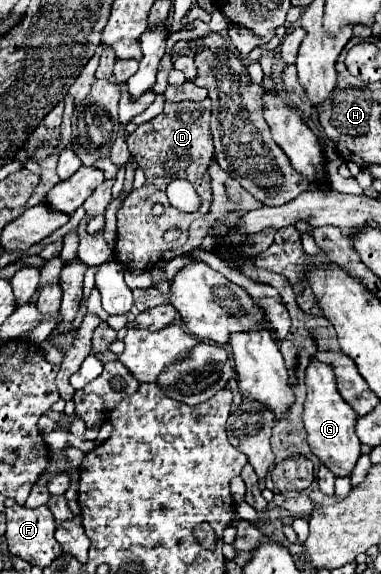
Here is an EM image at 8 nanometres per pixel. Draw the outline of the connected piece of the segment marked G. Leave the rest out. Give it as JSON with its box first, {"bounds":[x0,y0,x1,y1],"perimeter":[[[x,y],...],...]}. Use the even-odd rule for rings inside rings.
{"bounds":[303,357,361,477],"perimeter":[[[311,357],[309,365],[305,369],[305,387],[307,387],[307,399],[303,405],[303,425],[307,431],[307,443],[313,451],[313,455],[317,455],[321,459],[321,463],[327,465],[337,477],[351,475],[351,471],[361,455],[361,451],[359,451],[361,443],[355,435],[357,413],[353,411],[353,407],[349,407],[345,403],[345,399],[341,399],[341,395],[337,391],[333,367]]]}

